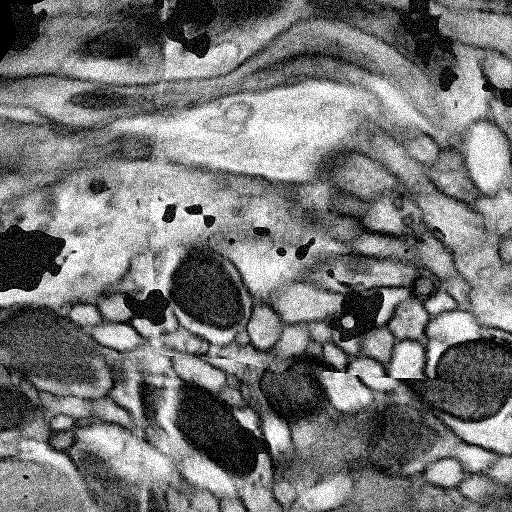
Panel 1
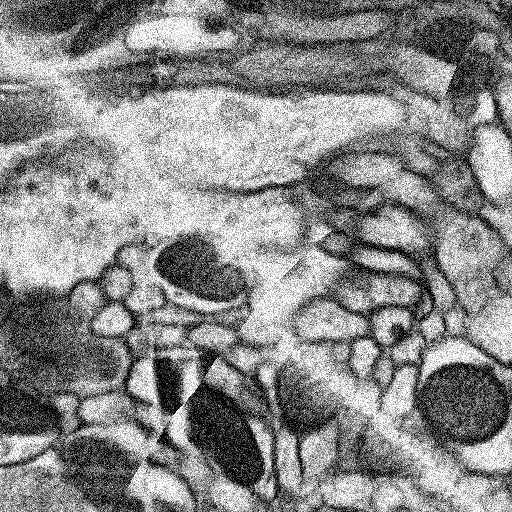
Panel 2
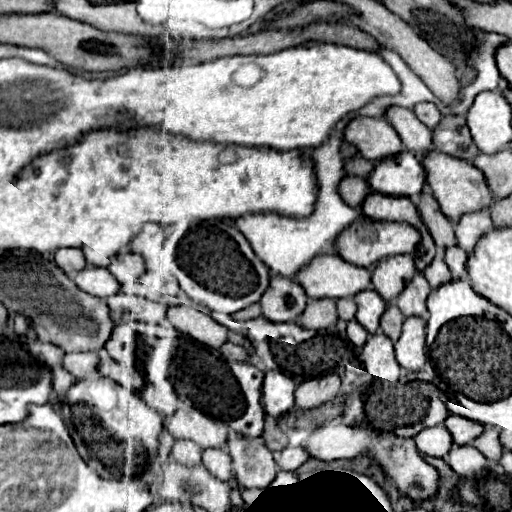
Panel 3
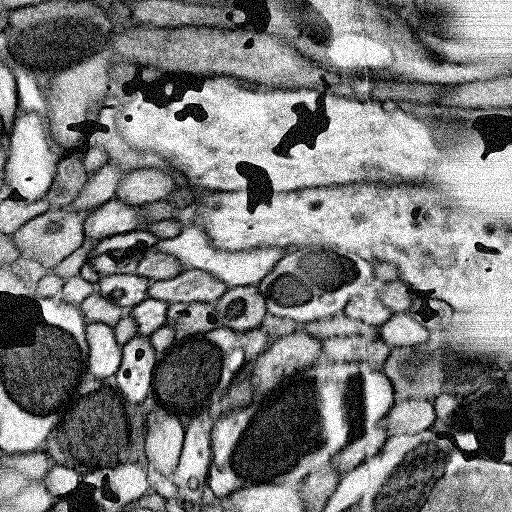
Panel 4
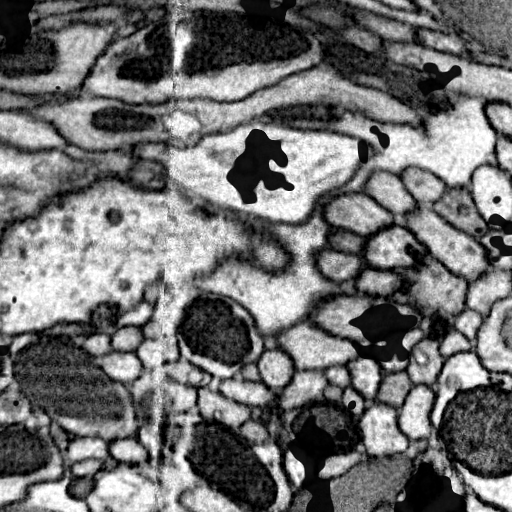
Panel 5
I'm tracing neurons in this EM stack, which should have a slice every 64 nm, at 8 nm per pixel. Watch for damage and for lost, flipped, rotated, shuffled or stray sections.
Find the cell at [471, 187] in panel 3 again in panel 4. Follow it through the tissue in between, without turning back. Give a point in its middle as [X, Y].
[52, 238]

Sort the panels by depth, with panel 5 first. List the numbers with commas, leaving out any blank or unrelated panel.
5, 1, 3, 2, 4

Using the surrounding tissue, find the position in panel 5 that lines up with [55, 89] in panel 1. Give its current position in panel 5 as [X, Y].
[65, 106]

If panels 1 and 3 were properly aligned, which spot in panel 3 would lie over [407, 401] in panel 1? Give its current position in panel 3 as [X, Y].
[428, 380]

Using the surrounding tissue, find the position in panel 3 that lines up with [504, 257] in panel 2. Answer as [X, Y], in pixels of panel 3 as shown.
[501, 202]

